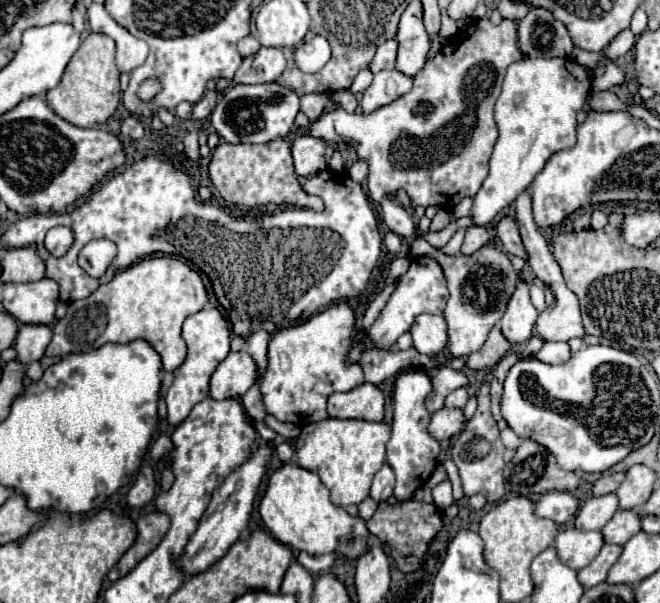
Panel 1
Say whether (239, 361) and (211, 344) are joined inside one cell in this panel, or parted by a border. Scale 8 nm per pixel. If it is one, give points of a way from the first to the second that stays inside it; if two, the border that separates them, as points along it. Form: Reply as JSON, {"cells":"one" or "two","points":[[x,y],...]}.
{"cells":"two","points":[[210,397],[210,378],[212,377],[212,374],[216,371],[216,368],[226,359],[226,356],[228,356],[228,354],[231,352]]}

